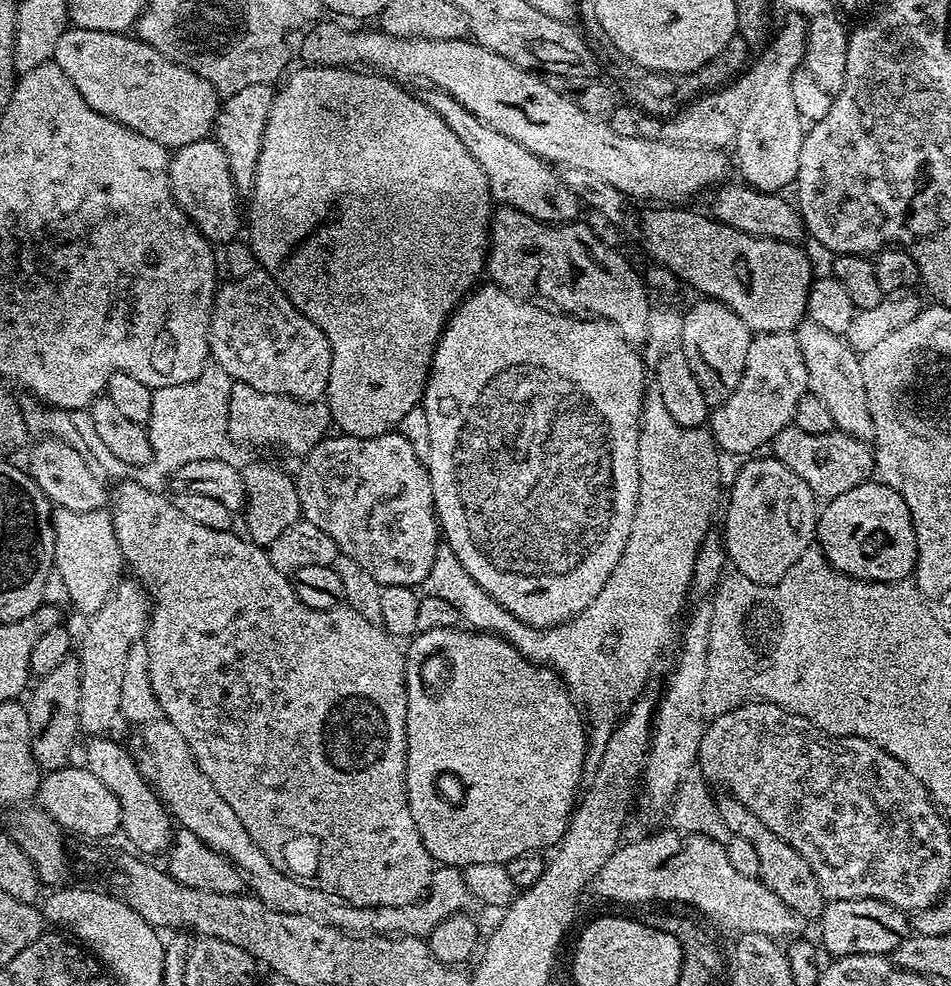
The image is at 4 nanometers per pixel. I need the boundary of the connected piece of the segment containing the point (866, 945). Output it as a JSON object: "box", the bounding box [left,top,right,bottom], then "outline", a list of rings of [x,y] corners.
{"box":[818,900,905,958],"outline":[[[833,900],[825,903],[824,912],[818,917],[821,928],[819,943],[832,958],[891,954],[905,935],[904,920],[905,913],[893,904],[885,904],[883,900]]]}

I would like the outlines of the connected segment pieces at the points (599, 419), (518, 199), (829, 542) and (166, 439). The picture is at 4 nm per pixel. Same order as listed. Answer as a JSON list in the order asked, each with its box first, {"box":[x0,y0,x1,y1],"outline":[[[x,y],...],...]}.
[{"box":[422,282,646,628],"outline":[[[495,282],[487,283],[481,283],[460,301],[456,311],[451,313],[450,319],[445,323],[440,339],[436,341],[436,349],[432,352],[422,401],[426,422],[430,422],[430,446],[426,450],[426,467],[433,483],[439,487],[441,484],[446,495],[452,496],[456,492],[456,500],[464,511],[468,536],[472,539],[473,546],[490,563],[497,564],[508,572],[529,572],[532,576],[541,576],[552,583],[552,588],[493,587],[490,595],[506,611],[529,624],[531,628],[558,628],[575,621],[577,616],[583,614],[595,602],[602,586],[606,586],[614,566],[618,566],[618,558],[622,558],[626,542],[630,538],[640,493],[638,438],[646,391],[644,364],[640,361],[639,354],[632,349],[635,347],[630,341],[608,321],[599,318],[577,318],[559,310],[539,308],[536,304],[528,304],[532,302],[527,299],[507,292]]]},{"box":[419,86,582,224],"outline":[[[431,86],[425,89],[419,93],[420,101],[440,115],[442,122],[446,122],[450,130],[454,130],[454,135],[460,139],[462,146],[466,146],[470,158],[474,158],[474,162],[482,166],[482,174],[486,174],[493,201],[508,208],[522,210],[524,214],[530,214],[532,218],[538,218],[546,224],[572,222],[579,217],[576,215],[582,209],[580,197],[564,183],[549,161],[526,150],[526,146],[502,134],[502,130],[494,130],[494,126],[482,122],[478,114],[466,110],[466,106],[462,106],[462,102],[458,102],[450,94]]]},{"box":[816,484,916,582],"outline":[[[859,484],[827,501],[818,516],[816,536],[828,563],[855,580],[895,582],[913,575],[916,535],[912,515],[904,499],[889,484]]]},{"box":[136,364,232,491],"outline":[[[206,364],[188,383],[157,388],[152,393],[151,410],[146,431],[153,457],[145,470],[139,471],[136,482],[144,489],[161,491],[170,475],[188,462],[215,459],[222,442],[227,439],[228,406],[232,380],[215,364]]]}]

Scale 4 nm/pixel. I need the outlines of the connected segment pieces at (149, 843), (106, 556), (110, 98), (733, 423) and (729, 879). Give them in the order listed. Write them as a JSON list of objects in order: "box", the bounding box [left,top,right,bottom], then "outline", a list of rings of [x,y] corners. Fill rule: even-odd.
[{"box":[86,738,170,852],"outline":[[[104,738],[93,739],[96,741],[92,744],[92,753],[89,754],[86,764],[90,771],[93,772],[95,776],[110,789],[110,791],[112,791],[117,804],[120,805],[119,831],[122,833],[122,836],[124,832],[125,838],[128,839],[140,852],[156,852],[160,847],[161,851],[170,840],[170,836],[164,832],[164,823],[170,820],[169,813],[166,811],[163,816],[160,816],[161,812],[166,810],[165,805],[162,803],[159,795],[157,795],[157,793],[149,786],[145,777],[143,775],[140,777],[139,774],[136,773],[136,768],[131,758],[128,757],[114,741],[100,739]]]},{"box":[52,511,122,610],"outline":[[[57,511],[56,525],[52,532],[56,541],[52,548],[56,551],[56,572],[64,583],[72,600],[82,607],[95,610],[101,608],[109,593],[118,582],[116,571],[122,568],[122,561],[112,535],[109,517],[99,512]]]},{"box":[54,26,218,150],"outline":[[[72,26],[60,35],[60,40],[56,43],[54,62],[64,71],[66,78],[70,78],[74,90],[90,110],[158,142],[169,150],[205,139],[211,133],[212,125],[216,123],[218,94],[212,89],[212,84],[166,58],[135,35]]]},{"box":[710,332,809,458],"outline":[[[762,332],[753,335],[750,350],[746,353],[746,370],[738,386],[723,397],[724,404],[718,405],[717,408],[715,405],[710,412],[710,431],[717,449],[724,454],[737,452],[740,458],[748,458],[759,453],[761,451],[759,448],[763,444],[764,447],[771,445],[778,430],[789,427],[795,421],[796,407],[807,391],[809,391],[808,370],[795,335],[792,332]]]},{"box":[594,830,806,938],"outline":[[[669,830],[656,832],[653,836],[644,836],[641,840],[621,843],[616,852],[602,867],[594,881],[594,891],[604,900],[617,900],[620,904],[648,904],[651,900],[677,900],[680,904],[689,904],[700,912],[705,912],[712,920],[721,920],[724,924],[736,928],[737,933],[766,934],[773,938],[780,936],[799,937],[806,924],[805,917],[799,916],[778,894],[774,894],[761,880],[745,878],[738,874],[730,863],[727,847],[723,843],[711,840],[709,836],[698,833]]]}]

